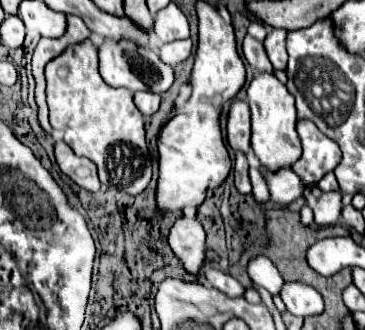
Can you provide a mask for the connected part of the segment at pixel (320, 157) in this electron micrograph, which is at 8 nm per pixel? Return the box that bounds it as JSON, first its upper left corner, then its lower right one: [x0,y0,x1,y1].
[292,119,340,187]

